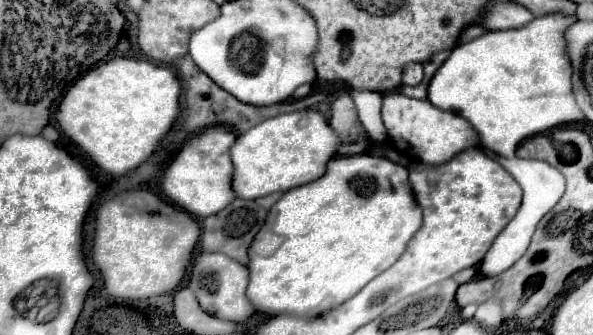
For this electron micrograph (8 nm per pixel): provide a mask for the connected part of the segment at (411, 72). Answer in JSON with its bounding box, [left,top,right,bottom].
[402,63,422,87]

